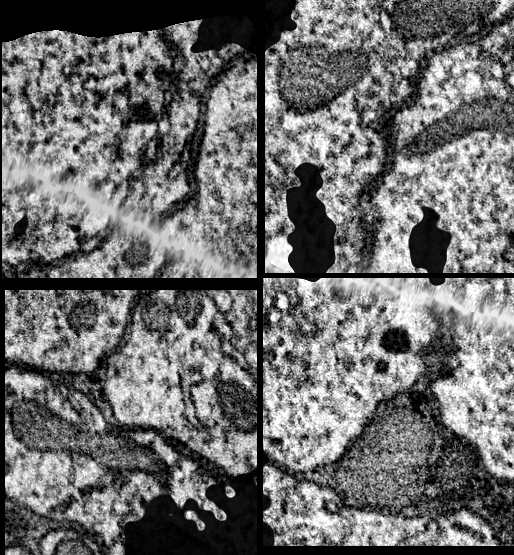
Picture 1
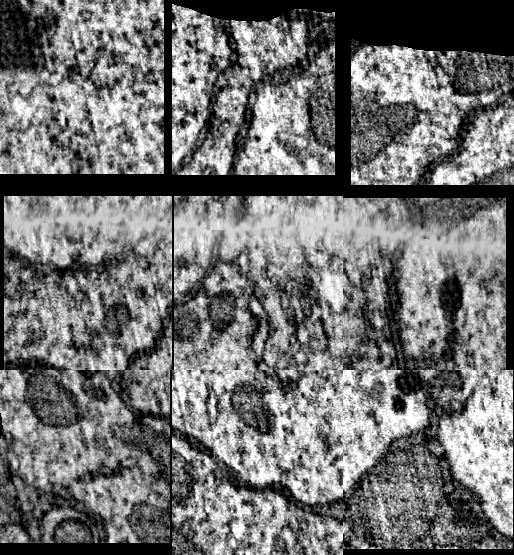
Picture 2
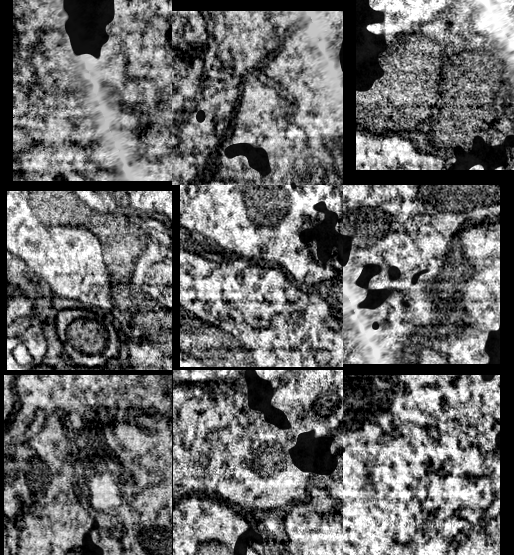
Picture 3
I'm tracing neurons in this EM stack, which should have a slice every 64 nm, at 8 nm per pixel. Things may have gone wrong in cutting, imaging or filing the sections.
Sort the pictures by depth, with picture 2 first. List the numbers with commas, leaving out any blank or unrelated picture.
2, 1, 3

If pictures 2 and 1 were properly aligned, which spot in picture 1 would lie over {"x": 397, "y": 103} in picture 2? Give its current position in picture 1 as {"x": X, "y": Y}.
{"x": 343, "y": 53}

